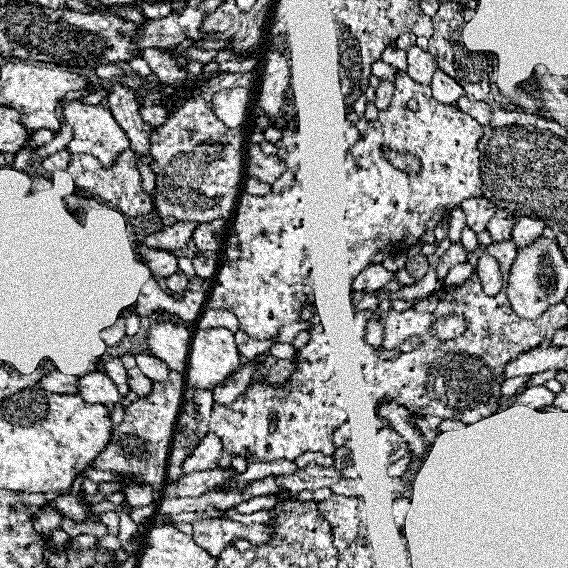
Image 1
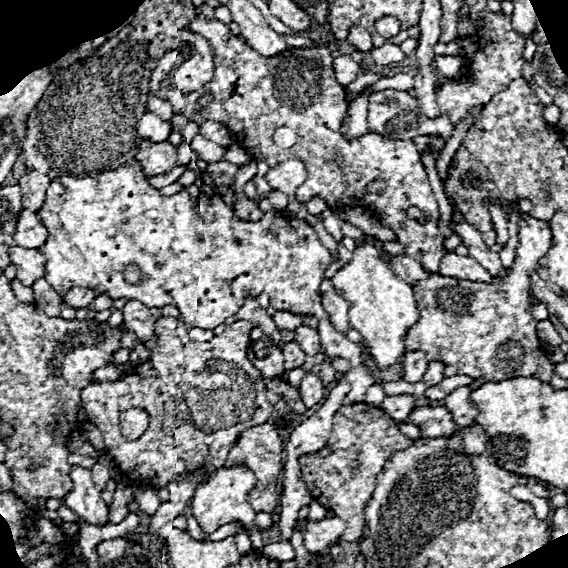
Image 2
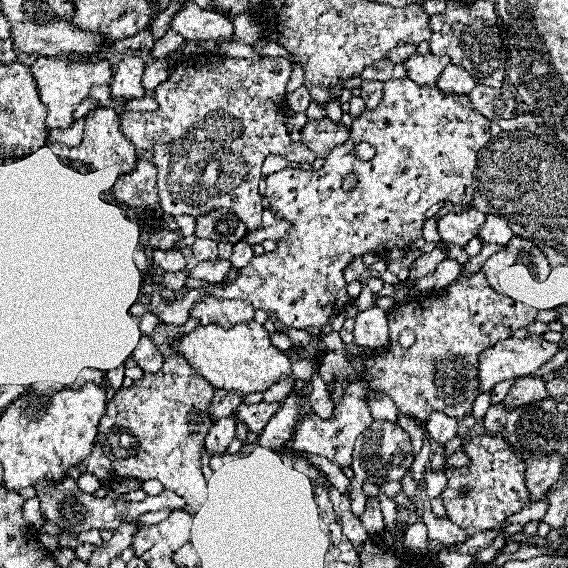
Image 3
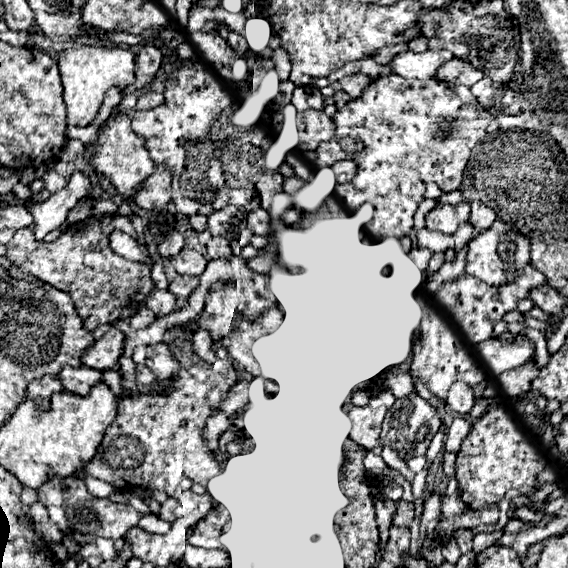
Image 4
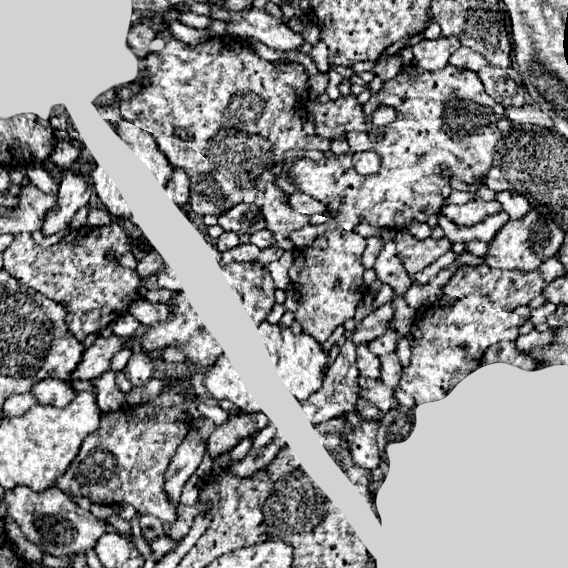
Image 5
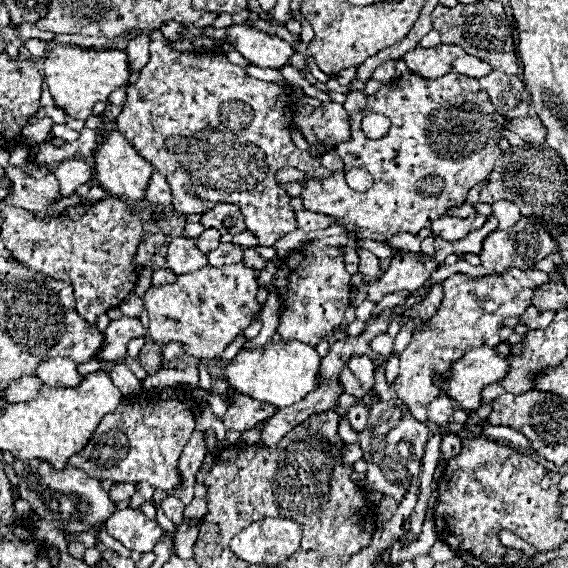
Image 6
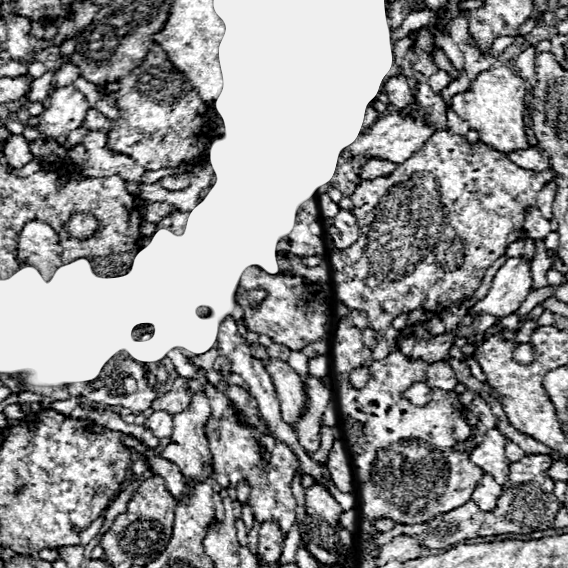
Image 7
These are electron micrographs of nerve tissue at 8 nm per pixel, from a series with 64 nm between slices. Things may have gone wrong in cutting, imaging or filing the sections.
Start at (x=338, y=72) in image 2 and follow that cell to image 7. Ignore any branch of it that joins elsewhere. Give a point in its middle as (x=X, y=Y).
(x=161, y=424)

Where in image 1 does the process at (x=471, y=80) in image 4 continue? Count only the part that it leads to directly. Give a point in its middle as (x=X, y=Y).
(x=446, y=89)

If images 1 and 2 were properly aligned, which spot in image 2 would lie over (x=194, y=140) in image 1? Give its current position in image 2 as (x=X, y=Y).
(x=183, y=419)

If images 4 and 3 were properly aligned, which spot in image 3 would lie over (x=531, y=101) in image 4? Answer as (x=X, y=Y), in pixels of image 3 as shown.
(x=529, y=105)

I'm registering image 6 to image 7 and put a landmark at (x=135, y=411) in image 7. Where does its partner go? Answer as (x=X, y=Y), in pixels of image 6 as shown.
(x=430, y=432)

